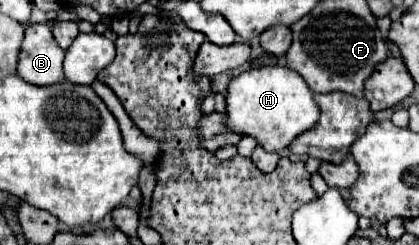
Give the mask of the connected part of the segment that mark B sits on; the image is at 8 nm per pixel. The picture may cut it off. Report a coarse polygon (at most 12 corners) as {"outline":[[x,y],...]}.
{"outline":[[47,24],[25,30],[17,74],[33,86],[65,80],[65,50]]}

